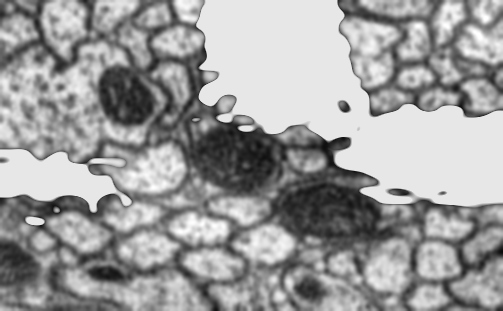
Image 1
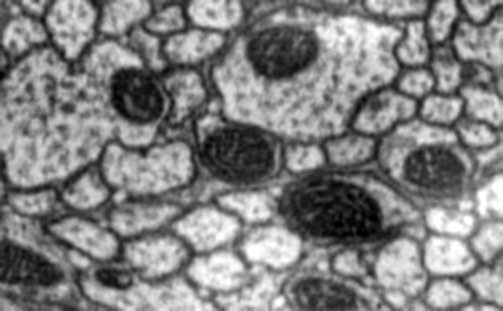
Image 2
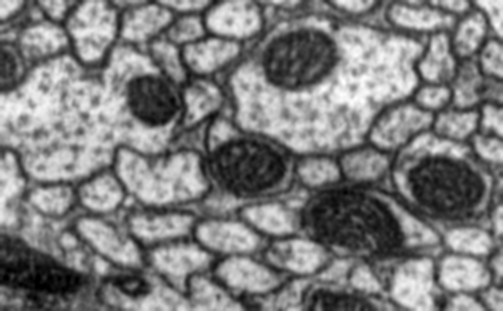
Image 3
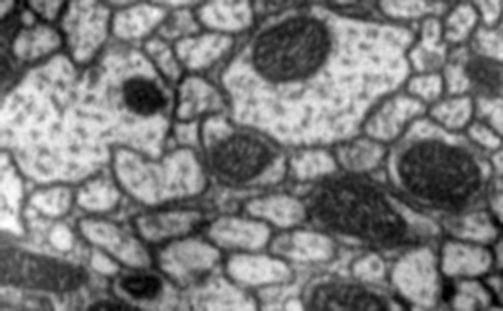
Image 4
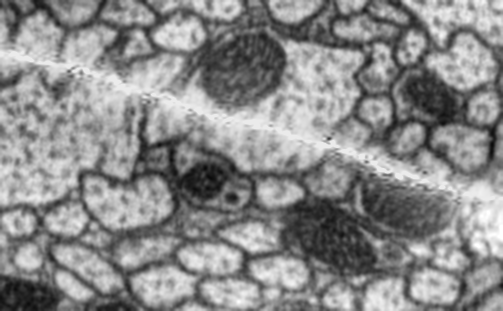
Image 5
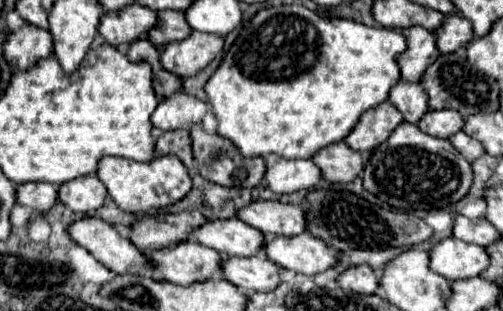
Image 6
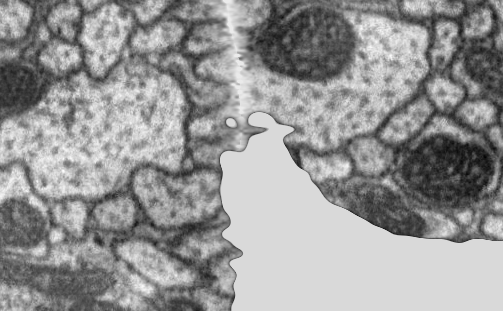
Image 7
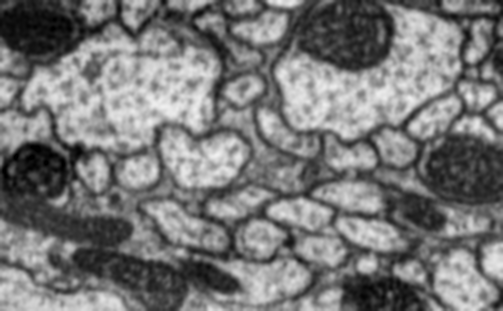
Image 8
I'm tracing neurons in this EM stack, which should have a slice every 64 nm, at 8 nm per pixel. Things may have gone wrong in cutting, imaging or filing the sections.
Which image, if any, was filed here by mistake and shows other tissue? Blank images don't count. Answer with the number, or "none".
none

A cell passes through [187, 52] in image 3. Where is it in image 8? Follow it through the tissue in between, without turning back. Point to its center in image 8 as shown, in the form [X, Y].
[272, 27]

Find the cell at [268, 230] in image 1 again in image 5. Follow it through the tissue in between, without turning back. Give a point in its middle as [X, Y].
[294, 274]

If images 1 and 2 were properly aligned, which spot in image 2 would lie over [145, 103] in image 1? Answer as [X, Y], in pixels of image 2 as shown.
[150, 103]

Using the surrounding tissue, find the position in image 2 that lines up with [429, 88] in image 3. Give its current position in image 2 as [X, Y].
[414, 77]

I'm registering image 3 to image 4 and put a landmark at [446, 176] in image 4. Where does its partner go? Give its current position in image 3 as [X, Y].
[455, 191]

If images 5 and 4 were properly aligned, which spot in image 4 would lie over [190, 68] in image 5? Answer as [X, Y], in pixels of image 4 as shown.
[245, 49]

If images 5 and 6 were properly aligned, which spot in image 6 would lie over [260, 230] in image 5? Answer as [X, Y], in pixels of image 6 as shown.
[268, 209]

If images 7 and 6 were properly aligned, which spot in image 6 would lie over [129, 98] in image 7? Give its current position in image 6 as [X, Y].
[102, 95]

